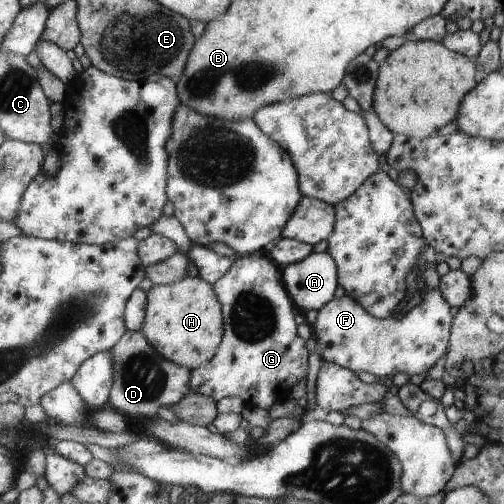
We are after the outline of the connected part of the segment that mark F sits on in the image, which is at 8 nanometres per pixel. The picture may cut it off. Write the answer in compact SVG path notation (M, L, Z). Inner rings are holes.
M437 262L427 263L423 272L423 287L419 288L421 303L399 318L378 318L349 294L334 299L319 310L312 328L325 362L331 362L352 372L366 372L375 376L395 376L397 372L418 375L429 372L450 346L451 324L454 322L451 306L441 292Z

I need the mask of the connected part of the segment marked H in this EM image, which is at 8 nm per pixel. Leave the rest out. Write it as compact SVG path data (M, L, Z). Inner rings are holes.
M199 275L185 276L173 284L153 285L142 332L168 360L191 371L208 364L224 340L225 314L217 290Z

